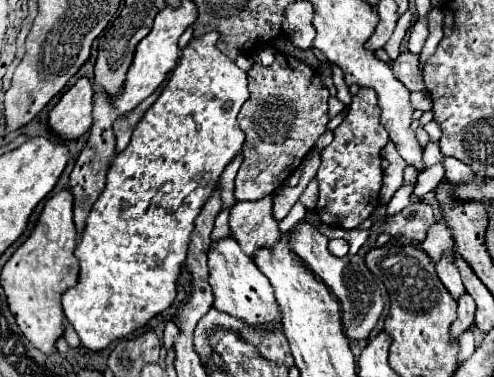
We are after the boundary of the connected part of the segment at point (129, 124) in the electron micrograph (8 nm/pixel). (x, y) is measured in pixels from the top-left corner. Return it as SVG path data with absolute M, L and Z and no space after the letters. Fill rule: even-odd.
M160 85L160 89L158 89L154 95L150 95L146 101L142 101L142 103L140 103L136 109L132 109L130 113L120 115L120 117L114 117L112 129L114 129L114 135L116 135L116 153L120 153L120 151L126 149L126 145L130 143L130 137L132 137L132 131L134 131L136 123L142 119L142 115L148 111L148 107L156 101L156 97L162 93L162 89L164 89L164 85Z

